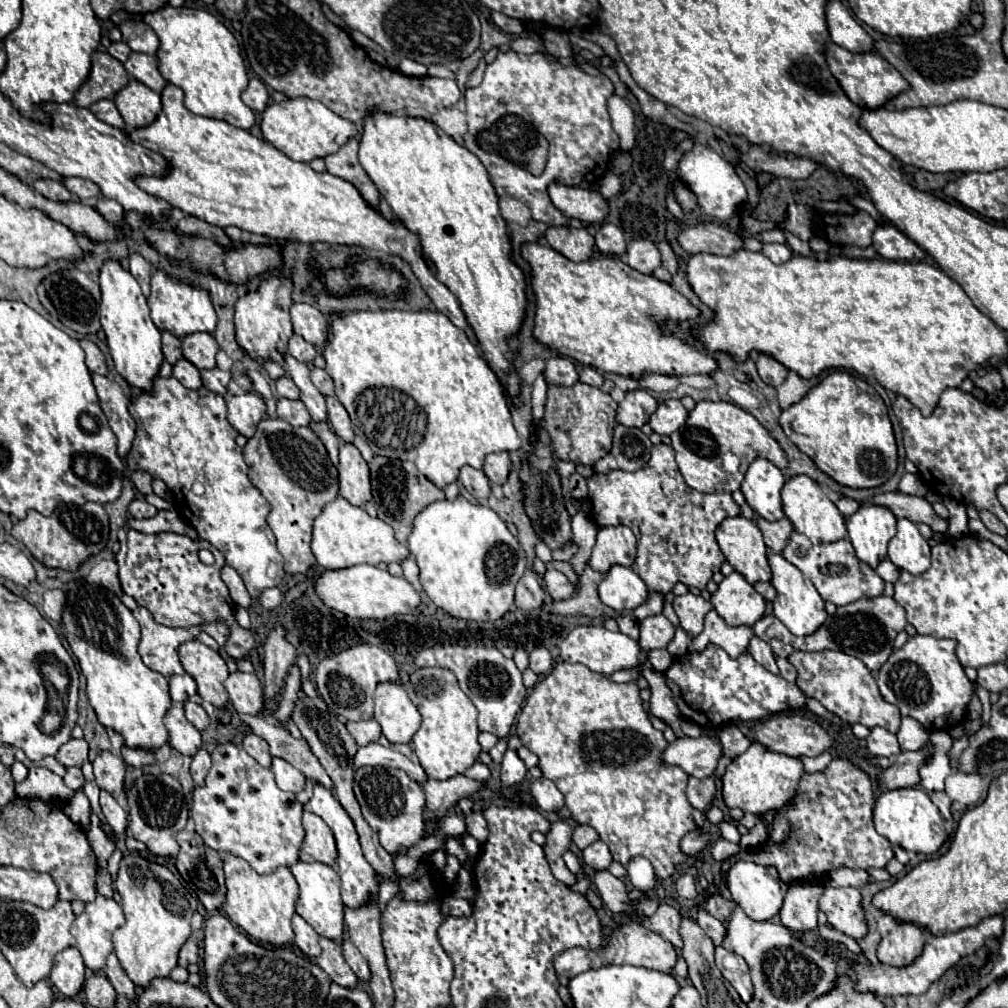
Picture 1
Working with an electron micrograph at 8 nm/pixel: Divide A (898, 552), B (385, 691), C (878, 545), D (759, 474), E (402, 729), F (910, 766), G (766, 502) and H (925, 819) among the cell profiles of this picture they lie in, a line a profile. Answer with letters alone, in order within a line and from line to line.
A
B E
C
D G
F
H

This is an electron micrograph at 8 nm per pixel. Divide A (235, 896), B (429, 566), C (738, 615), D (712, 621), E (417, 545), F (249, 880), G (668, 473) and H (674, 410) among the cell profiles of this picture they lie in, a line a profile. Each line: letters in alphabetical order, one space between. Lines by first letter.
A F
B E
C
D
G
H

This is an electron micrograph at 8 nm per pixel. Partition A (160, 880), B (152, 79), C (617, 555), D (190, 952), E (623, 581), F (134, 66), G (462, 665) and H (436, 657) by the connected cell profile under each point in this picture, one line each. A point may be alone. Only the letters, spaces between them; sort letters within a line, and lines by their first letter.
A
B F
C
D
E
G H

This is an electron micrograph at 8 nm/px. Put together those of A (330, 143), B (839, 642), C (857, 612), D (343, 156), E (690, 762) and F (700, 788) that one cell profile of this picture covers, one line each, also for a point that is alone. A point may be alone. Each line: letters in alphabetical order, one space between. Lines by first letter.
A
B C
D
E
F

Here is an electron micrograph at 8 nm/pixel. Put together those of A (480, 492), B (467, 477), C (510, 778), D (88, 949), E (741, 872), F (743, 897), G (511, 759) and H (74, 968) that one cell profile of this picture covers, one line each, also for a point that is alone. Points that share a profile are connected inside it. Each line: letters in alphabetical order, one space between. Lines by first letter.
A B
C G
D
E F
H

